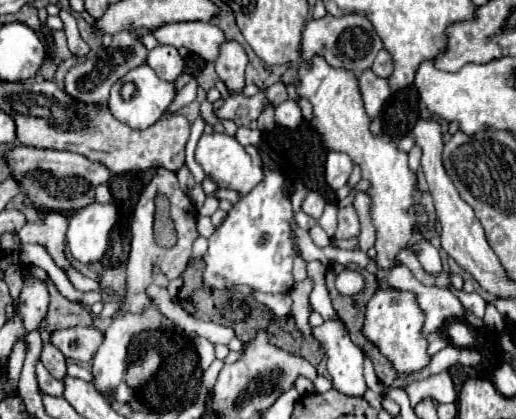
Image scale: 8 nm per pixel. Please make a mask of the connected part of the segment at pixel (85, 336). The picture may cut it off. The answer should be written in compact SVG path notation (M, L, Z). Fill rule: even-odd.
M70 328L70 330L56 330L50 336L50 342L66 356L76 362L88 362L98 346L100 346L100 330L88 328Z

